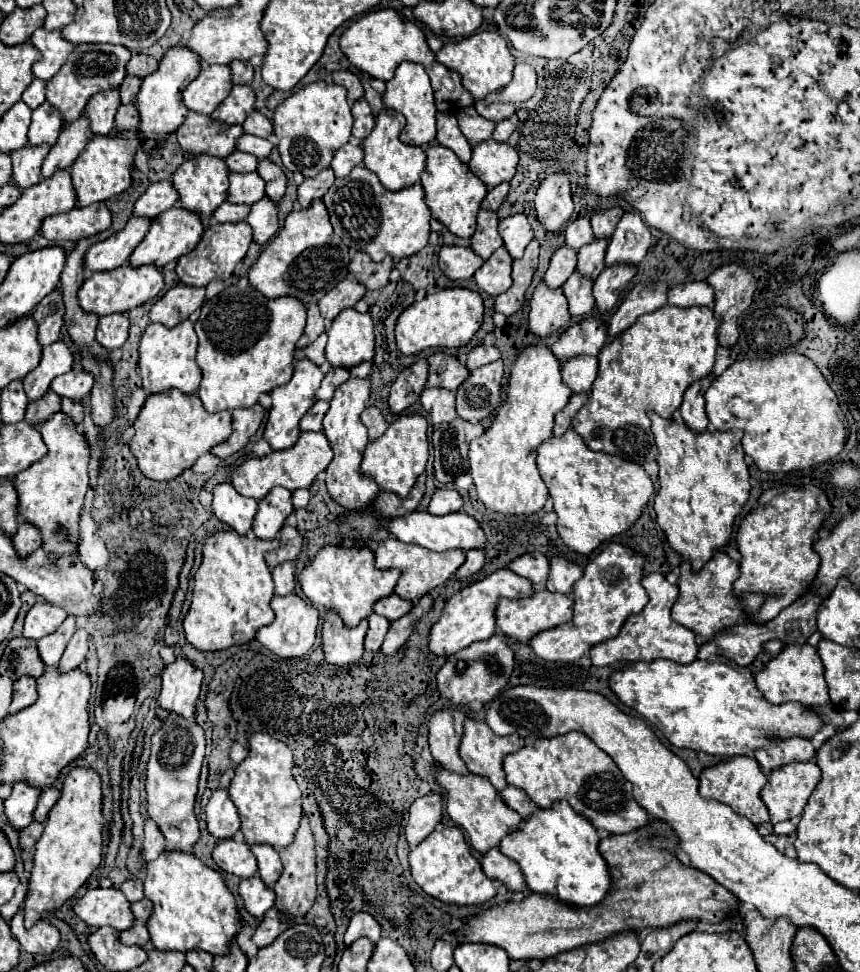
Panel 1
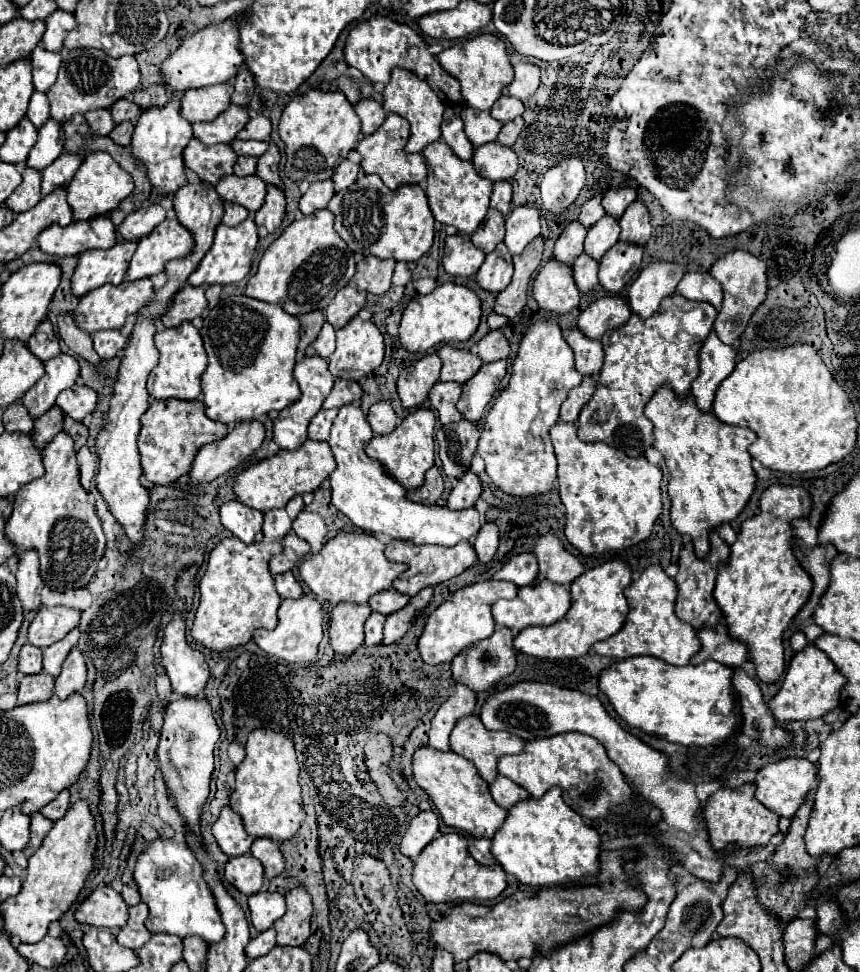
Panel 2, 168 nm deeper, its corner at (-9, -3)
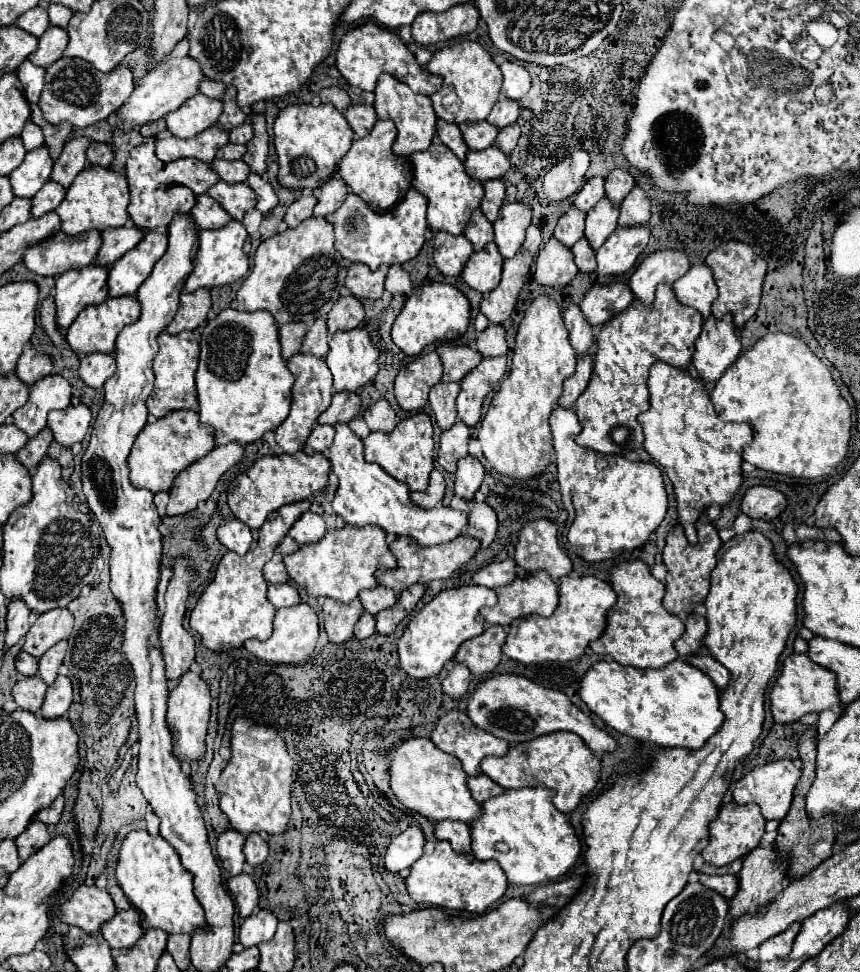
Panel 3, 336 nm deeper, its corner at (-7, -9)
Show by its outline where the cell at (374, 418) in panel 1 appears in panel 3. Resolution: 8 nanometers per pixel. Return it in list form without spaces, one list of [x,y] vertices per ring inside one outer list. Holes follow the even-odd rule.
[[[379,399],[371,407],[367,407],[363,419],[371,431],[381,431],[381,433],[391,433],[397,425],[397,415],[385,399]]]

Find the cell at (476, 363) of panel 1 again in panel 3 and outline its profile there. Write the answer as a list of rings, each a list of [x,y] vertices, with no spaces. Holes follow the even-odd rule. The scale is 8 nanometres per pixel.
[[[489,325],[483,333],[477,335],[477,351],[485,357],[501,357],[507,355],[507,341],[505,341],[505,329],[501,325]]]

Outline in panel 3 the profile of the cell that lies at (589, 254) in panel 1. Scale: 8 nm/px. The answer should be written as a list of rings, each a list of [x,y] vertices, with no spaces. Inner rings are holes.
[[[603,199],[591,213],[587,213],[587,225],[585,225],[585,237],[591,245],[593,251],[597,251],[607,237],[617,229],[617,219],[619,219],[619,207]]]

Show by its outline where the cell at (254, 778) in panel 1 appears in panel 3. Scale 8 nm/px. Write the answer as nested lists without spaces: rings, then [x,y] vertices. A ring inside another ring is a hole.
[[[237,719],[233,723],[231,759],[215,789],[219,793],[219,807],[229,817],[231,827],[247,835],[243,853],[251,867],[263,865],[269,855],[269,845],[257,833],[281,835],[291,821],[291,775],[293,759],[275,729],[259,727],[249,719]]]

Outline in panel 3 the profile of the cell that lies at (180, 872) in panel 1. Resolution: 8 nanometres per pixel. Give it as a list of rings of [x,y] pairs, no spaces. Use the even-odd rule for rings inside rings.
[[[133,831],[125,837],[119,851],[117,881],[129,903],[139,909],[143,929],[163,929],[165,933],[189,933],[207,927],[203,907],[193,893],[193,877],[181,865],[177,851],[163,839],[147,831]]]

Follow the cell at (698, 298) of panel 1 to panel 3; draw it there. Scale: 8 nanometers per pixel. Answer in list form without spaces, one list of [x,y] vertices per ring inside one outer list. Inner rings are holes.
[[[701,263],[701,265],[693,265],[675,285],[673,291],[679,299],[679,303],[695,307],[705,319],[711,315],[711,307],[713,301],[719,297],[719,289],[713,281],[711,269]]]

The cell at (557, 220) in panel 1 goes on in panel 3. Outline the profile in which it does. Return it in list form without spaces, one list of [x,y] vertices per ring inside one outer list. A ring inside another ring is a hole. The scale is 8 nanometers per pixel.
[[[575,151],[559,165],[551,167],[543,179],[543,193],[551,201],[563,201],[579,193],[585,173],[589,169],[589,155],[585,151]]]

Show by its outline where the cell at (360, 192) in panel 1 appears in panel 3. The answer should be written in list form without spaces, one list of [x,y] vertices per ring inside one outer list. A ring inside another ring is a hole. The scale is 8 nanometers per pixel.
[[[411,187],[397,205],[393,205],[389,211],[383,213],[375,211],[355,193],[349,193],[343,205],[327,219],[335,227],[337,251],[349,261],[359,261],[369,265],[371,269],[377,269],[379,265],[401,265],[419,255],[425,243],[425,229],[427,229],[425,211],[427,199],[417,189]]]

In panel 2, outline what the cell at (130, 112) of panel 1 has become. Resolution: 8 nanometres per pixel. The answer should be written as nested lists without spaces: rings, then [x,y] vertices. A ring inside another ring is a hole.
[[[125,121],[125,123],[117,125],[117,127],[109,133],[109,137],[111,137],[117,145],[121,145],[121,147],[129,147],[129,145],[131,145],[131,133],[133,133],[133,125],[131,125],[129,121]]]

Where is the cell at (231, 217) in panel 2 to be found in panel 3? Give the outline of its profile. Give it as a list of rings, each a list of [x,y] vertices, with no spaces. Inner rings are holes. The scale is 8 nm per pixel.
[[[199,195],[195,207],[191,209],[191,215],[195,217],[197,225],[201,229],[221,229],[225,227],[233,217],[209,195]]]

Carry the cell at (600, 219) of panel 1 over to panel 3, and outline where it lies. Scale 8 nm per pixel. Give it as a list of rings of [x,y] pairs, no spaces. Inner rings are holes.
[[[615,169],[605,179],[605,197],[609,197],[611,203],[619,205],[627,197],[627,193],[631,193],[633,187],[635,187],[635,179],[631,177],[631,173],[623,169]]]

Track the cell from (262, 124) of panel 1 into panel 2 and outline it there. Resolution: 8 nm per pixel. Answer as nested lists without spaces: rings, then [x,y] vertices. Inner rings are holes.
[[[251,115],[251,119],[247,121],[247,125],[241,129],[241,133],[237,135],[237,139],[257,139],[257,141],[265,141],[271,135],[271,121],[263,115]]]

